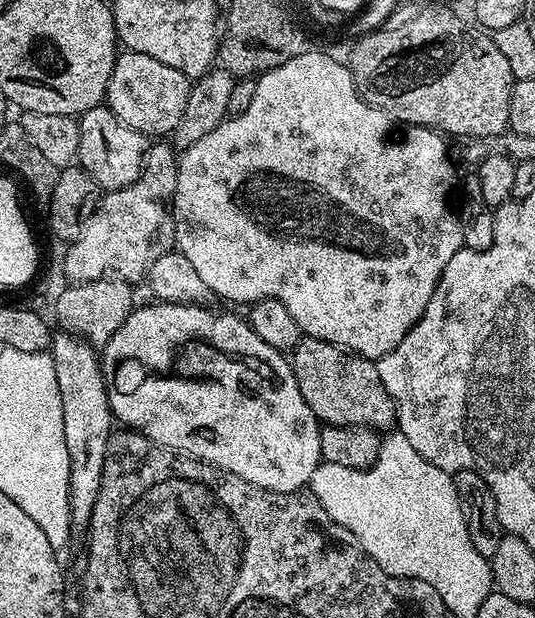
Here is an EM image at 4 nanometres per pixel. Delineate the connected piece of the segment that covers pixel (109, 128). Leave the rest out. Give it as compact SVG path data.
M103 104L85 110L78 118L80 128L80 148L77 165L89 172L92 180L96 180L99 191L119 190L132 184L142 175L142 161L148 145L147 135L128 128Z

